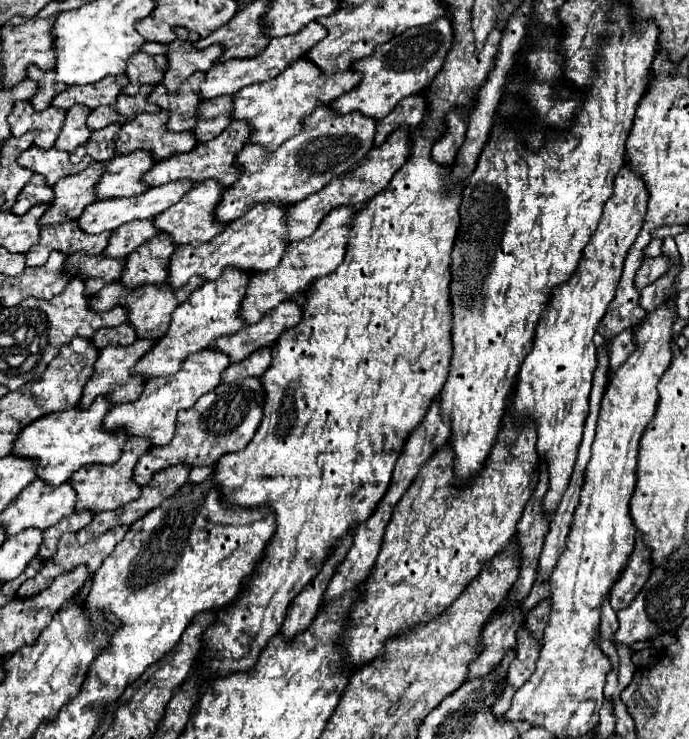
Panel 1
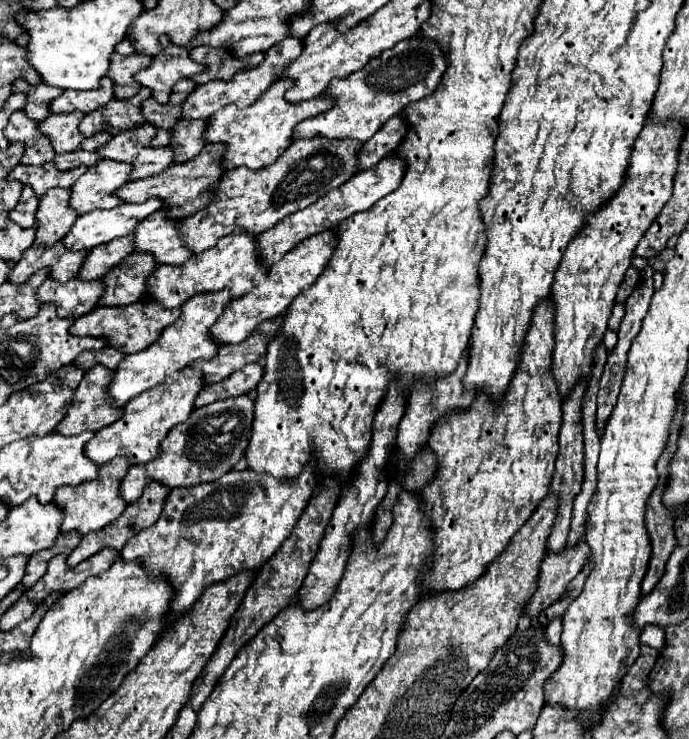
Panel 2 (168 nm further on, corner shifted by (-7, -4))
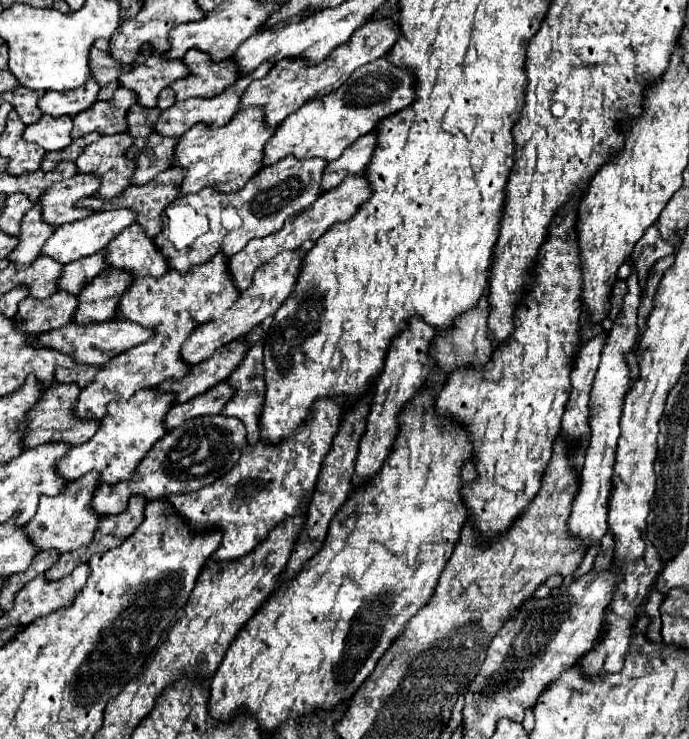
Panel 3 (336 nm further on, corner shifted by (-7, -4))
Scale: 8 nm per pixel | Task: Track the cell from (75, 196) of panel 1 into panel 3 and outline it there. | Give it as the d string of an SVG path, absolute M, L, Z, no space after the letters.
M35 204L21 220L21 232L19 232L19 244L17 248L7 256L9 262L13 262L17 268L27 268L33 264L33 260L39 256L41 246L45 240L53 234L55 226L45 224L41 220L41 208Z

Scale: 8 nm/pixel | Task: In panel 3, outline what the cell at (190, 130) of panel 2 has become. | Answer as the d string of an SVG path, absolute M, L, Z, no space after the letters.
M151 134L145 150L135 158L137 160L137 176L133 176L133 184L145 184L153 180L157 174L169 168L171 156L175 150L177 138L167 138L159 134Z

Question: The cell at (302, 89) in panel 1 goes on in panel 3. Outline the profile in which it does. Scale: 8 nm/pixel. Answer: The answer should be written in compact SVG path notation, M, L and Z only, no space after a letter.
M247 108L245 112L237 112L229 120L229 124L221 128L205 128L205 124L197 124L187 130L183 136L179 136L175 156L171 160L171 166L185 170L181 182L181 196L195 194L205 186L225 194L241 190L253 178L253 174L261 170L263 148L275 130L277 128L265 124L261 108Z

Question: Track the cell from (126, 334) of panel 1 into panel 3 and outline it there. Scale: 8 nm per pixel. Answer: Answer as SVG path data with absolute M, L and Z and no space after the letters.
M79 364L79 366L75 366L75 368L55 368L55 380L59 382L59 384L63 384L63 382L75 382L75 384L79 384L79 388L83 390L91 380L93 380L93 376L95 376L95 372L97 372L99 368L95 368L95 366L87 366L87 364Z

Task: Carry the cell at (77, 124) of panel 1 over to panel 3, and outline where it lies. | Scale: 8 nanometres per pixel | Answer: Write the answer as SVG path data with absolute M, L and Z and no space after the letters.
M43 114L39 122L23 130L23 140L39 144L43 150L63 150L71 144L71 128L73 120L69 116L51 118Z

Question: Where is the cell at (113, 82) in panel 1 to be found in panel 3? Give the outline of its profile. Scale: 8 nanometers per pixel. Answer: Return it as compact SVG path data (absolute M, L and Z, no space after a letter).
M89 78L81 88L75 88L73 92L45 92L37 106L43 114L53 118L61 118L63 114L75 116L77 112L83 112L93 106L93 102L97 100L97 92L99 84Z

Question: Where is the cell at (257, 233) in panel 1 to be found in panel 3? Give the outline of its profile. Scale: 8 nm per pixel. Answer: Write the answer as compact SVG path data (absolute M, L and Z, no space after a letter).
M219 252L209 262L191 268L187 274L179 272L167 272L161 278L143 276L141 280L133 280L131 286L123 292L119 300L119 308L115 312L117 320L131 320L145 328L153 328L157 322L163 320L163 314L181 314L189 312L197 324L215 320L223 310L231 308L235 300L239 298L239 290L229 278L227 270L227 258Z

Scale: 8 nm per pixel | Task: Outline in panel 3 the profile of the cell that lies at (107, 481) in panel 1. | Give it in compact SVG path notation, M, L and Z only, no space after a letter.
M87 472L79 480L69 482L57 496L53 496L53 498L43 496L35 518L23 528L23 532L31 540L31 544L35 548L39 548L39 552L57 550L59 554L73 552L73 550L89 544L89 540L93 540L93 532L95 532L97 520L99 520L99 516L89 508L89 500L91 500L93 492L97 490L97 486L99 486L97 472Z

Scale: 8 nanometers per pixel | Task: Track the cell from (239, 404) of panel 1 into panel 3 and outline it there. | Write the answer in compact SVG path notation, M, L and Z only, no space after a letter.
M215 414L187 420L185 424L157 440L157 444L153 444L145 460L141 460L137 468L139 480L123 480L115 486L99 486L97 492L93 492L91 510L95 510L95 514L99 516L121 514L127 508L129 496L133 494L155 500L171 494L195 492L203 486L209 486L235 466L241 456L241 448L245 446L245 436L245 426L237 418L225 418L221 414Z

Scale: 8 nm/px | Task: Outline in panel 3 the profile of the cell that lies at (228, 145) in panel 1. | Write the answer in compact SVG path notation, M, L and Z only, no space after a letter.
M169 168L165 172L161 172L159 176L155 176L153 182L147 182L143 186L129 186L125 192L121 192L121 196L115 196L111 202L99 200L99 198L85 198L81 200L81 204L77 204L79 208L93 208L95 212L99 210L111 210L111 208L129 208L133 212L137 212L137 224L143 228L143 232L151 238L155 238L161 232L161 212L179 196L179 184L181 184L183 172L179 168Z

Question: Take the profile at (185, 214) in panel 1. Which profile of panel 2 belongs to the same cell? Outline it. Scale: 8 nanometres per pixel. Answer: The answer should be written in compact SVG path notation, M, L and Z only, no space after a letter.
M165 208L153 212L135 230L135 250L151 252L157 264L185 264L193 256L193 250L179 238L177 224L179 220L169 218Z

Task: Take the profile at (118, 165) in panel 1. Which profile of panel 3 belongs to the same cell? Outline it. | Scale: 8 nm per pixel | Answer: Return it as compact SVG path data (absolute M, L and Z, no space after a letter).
M77 174L69 180L61 180L53 184L51 188L45 190L39 202L43 220L47 224L61 226L61 224L75 222L93 214L93 210L77 208L75 202L95 194L97 188L99 188L99 178L95 178L93 174Z

